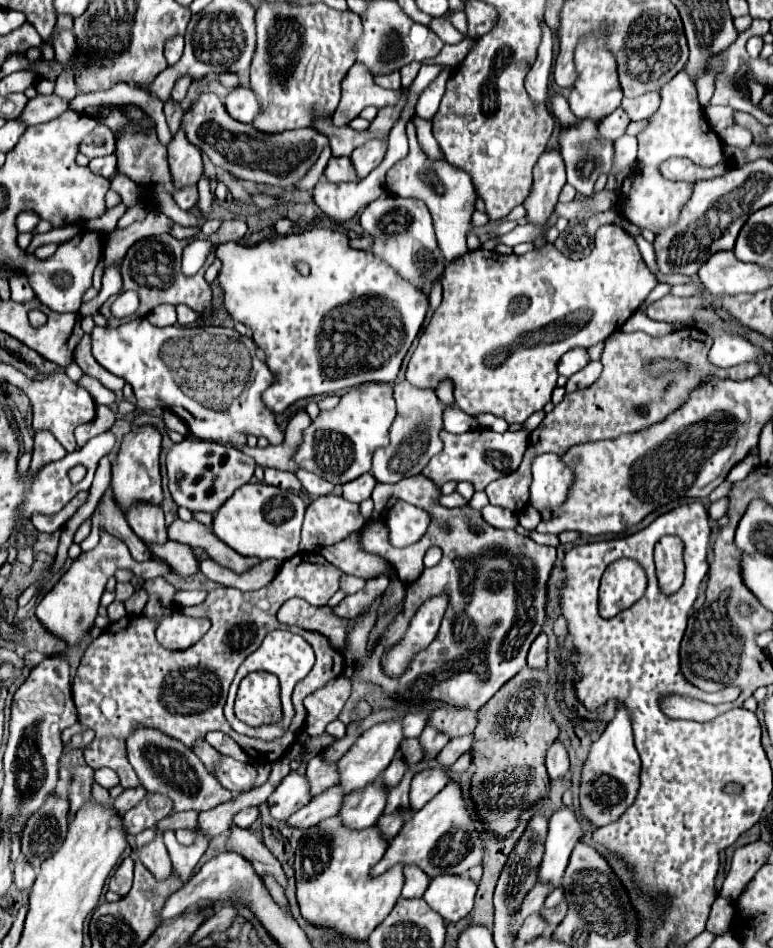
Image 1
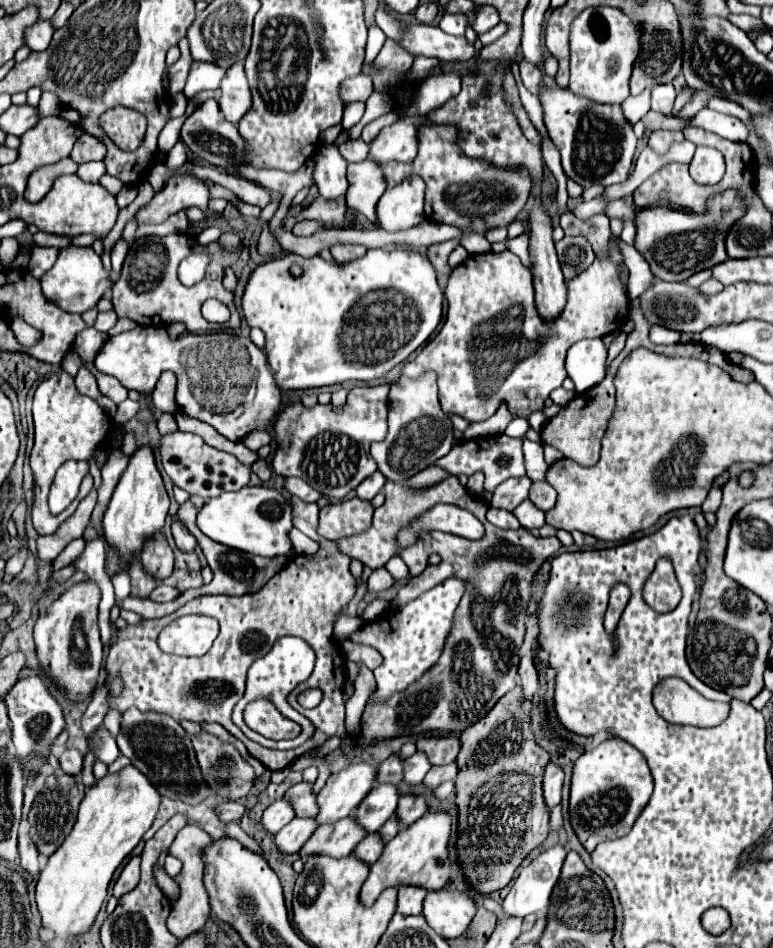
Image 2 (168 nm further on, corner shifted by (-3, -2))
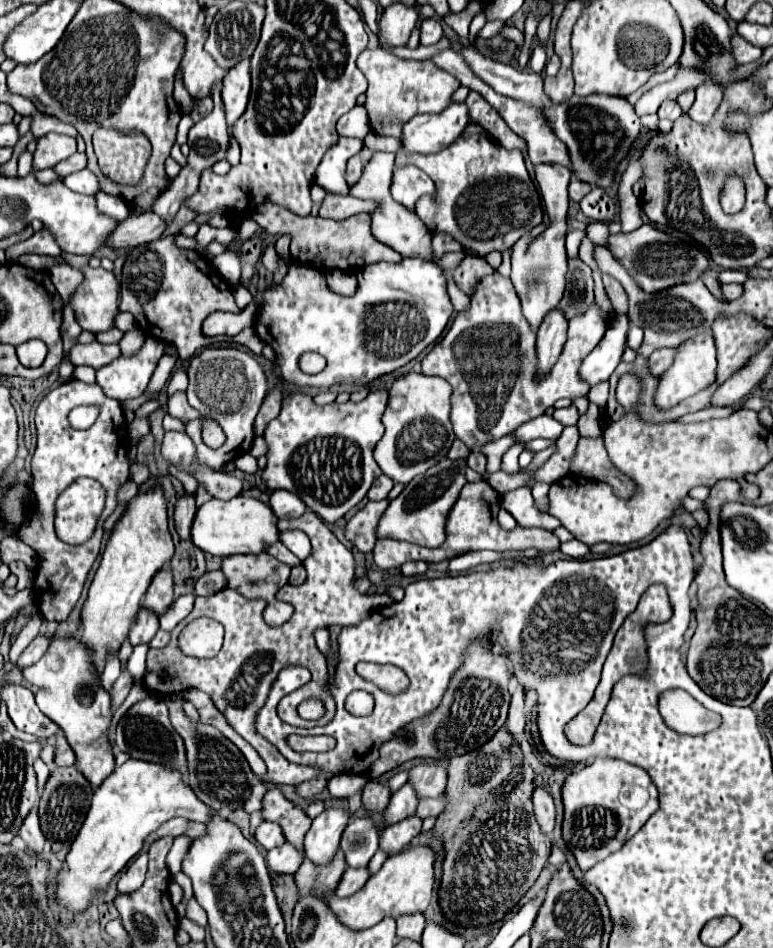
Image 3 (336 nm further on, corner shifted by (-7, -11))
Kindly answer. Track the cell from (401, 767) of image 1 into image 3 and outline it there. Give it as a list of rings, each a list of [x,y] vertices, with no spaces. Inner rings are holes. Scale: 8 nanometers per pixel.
[[[360,817],[348,823],[342,835],[342,851],[346,855],[346,863],[350,867],[364,867],[372,859],[378,849],[380,827],[372,821],[372,817]]]

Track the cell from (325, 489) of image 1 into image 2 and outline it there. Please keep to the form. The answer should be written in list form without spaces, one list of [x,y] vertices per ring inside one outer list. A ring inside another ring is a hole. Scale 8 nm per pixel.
[[[286,478],[284,490],[290,496],[296,496],[296,498],[300,498],[304,502],[316,502],[320,498],[320,494],[312,486],[308,486],[308,482],[304,482],[300,478]]]

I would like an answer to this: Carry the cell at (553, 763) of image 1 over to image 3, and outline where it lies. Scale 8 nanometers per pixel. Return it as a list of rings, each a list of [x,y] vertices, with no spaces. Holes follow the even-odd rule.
[[[538,787],[532,795],[532,801],[534,801],[534,813],[540,823],[540,829],[546,835],[550,835],[556,825],[556,807],[554,807],[554,799],[552,799],[550,791]]]

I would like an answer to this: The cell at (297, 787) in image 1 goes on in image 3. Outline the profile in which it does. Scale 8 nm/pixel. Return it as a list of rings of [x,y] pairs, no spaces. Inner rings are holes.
[[[264,821],[258,829],[256,829],[256,841],[258,841],[258,845],[262,847],[262,849],[266,849],[266,851],[270,851],[270,849],[274,849],[274,847],[278,847],[278,845],[282,845],[286,839],[284,839],[284,833],[282,833],[282,829],[278,827],[278,823],[274,823],[274,821]]]

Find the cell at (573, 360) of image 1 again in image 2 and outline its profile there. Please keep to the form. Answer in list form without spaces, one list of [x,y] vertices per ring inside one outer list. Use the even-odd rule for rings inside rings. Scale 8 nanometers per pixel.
[[[602,338],[580,340],[568,350],[566,370],[578,394],[590,390],[592,386],[604,380],[606,358],[608,358],[608,348],[602,342]]]

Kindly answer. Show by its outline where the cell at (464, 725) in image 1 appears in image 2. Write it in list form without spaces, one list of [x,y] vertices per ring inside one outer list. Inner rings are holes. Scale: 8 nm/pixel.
[[[418,736],[416,750],[428,754],[428,760],[432,766],[444,766],[452,764],[458,756],[460,742],[458,736]]]

